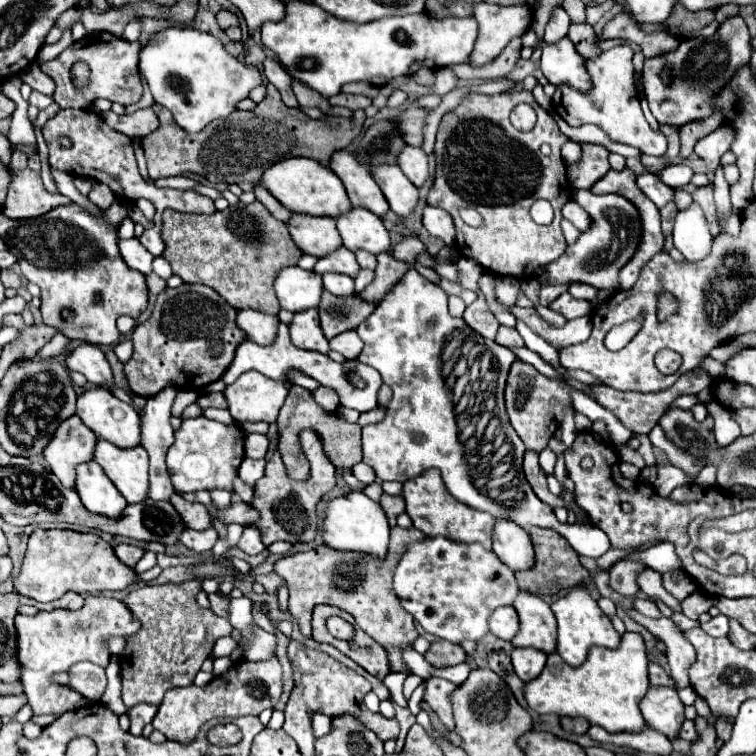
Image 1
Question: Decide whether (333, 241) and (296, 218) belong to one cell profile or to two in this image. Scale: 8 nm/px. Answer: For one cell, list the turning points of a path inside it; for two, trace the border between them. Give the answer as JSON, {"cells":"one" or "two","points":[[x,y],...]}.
{"cells":"one","points":[[313,235]]}

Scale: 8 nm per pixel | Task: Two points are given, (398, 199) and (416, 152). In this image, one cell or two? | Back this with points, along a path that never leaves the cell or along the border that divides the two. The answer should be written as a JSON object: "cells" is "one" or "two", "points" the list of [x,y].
{"cells":"two","points":[[396,164],[401,168],[401,171],[403,171],[403,173],[409,178],[409,181],[411,181],[411,183],[413,183],[415,187],[419,188]]}

